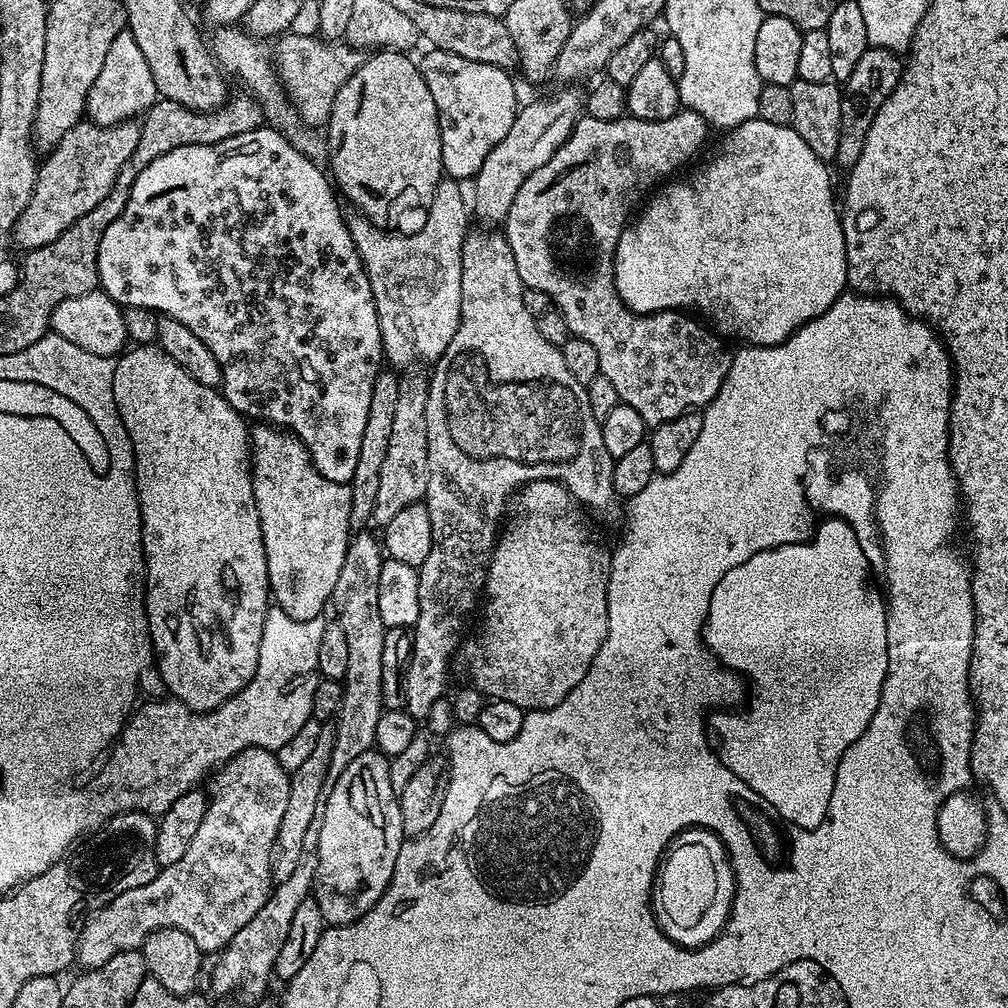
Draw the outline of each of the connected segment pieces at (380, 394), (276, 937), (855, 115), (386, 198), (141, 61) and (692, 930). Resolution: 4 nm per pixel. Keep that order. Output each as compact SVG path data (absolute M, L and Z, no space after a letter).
M381 370L374 378L374 394L370 394L370 414L366 414L366 430L362 433L362 447L358 450L358 466L354 466L354 478L350 485L350 526L353 530L369 527L378 495L378 477L382 474L382 461L390 446L390 434L394 430L394 413L400 393L400 376L392 370Z
M319 818L310 822L302 841L302 855L298 857L298 866L294 866L290 878L279 881L273 887L262 910L258 910L258 914L254 914L254 918L250 918L250 922L246 922L246 926L242 926L242 930L238 930L238 934L234 934L232 941L215 957L217 960L212 968L212 988L218 995L236 992L237 998L248 1006L265 999L267 992L264 991L268 988L268 979L273 979L278 950L282 950L282 942L286 942L290 922L298 911L299 904L310 899L316 879L316 851L321 830L322 822Z
M869 46L862 54L858 66L848 80L843 81L842 95L842 126L838 134L838 150L834 161L835 167L847 170L858 162L862 155L862 146L866 143L866 130L870 130L870 122L874 122L874 114L878 114L878 106L890 98L894 86L898 86L902 71L902 60L899 55L885 48Z
M380 50L375 54L369 55L365 59L364 65L350 78L350 82L346 82L346 86L342 86L342 90L338 90L338 94L332 103L332 112L328 115L326 125L326 161L328 160L329 166L332 167L330 176L334 181L335 187L338 189L339 195L345 201L348 199L356 207L353 209L359 215L366 217L371 224L379 224L381 226L391 225L392 216L406 211L407 208L421 207L420 209L423 209L425 206L431 204L434 190L440 185L441 179L444 176L444 167L442 166L442 138L440 137L440 127L438 126L438 110L434 106L434 98L430 95L430 86L426 86L417 61L415 59L411 60L408 56L411 55L405 54L400 50Z
M127 28L114 38L102 64L101 73L94 80L87 95L85 113L93 124L116 125L143 115L156 102L158 93L150 66L142 55L133 34Z
M686 834L672 844L666 858L670 860L662 868L662 920L654 919L655 933L674 936L688 944L698 944L698 940L700 944L710 942L712 926L719 926L726 918L730 900L730 874L718 842L706 834Z

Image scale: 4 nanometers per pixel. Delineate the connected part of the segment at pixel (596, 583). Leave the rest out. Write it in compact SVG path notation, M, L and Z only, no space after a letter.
M532 480L530 483L523 485L511 497L510 507L506 512L506 524L508 520L508 529L499 533L496 546L492 550L492 561L488 564L488 579L484 582L484 591L482 593L482 608L484 604L484 617L480 620L480 625L476 628L476 633L472 637L469 635L462 644L462 656L464 652L464 668L468 671L468 680L473 689L479 692L481 697L488 700L505 700L506 702L514 702L514 706L525 710L539 710L541 708L553 708L558 706L558 702L562 702L566 698L566 694L570 690L574 690L574 686L578 686L578 682L582 682L582 678L586 678L586 670L590 670L590 662L594 662L594 654L598 654L598 650L602 650L602 642L606 642L606 630L608 629L608 575L612 569L612 557L609 549L604 549L604 544L600 540L596 540L596 532L592 529L592 524L588 521L589 513L577 501L573 500L566 488L563 488L557 480Z

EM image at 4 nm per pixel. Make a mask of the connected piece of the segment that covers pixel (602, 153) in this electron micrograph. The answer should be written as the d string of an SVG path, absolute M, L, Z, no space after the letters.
M687 110L658 122L631 118L599 121L587 114L581 115L550 162L538 166L538 170L522 182L522 190L514 194L514 202L502 221L502 231L514 254L520 281L525 288L550 294L562 318L566 318L569 333L582 338L582 342L590 342L590 346L598 350L600 375L614 382L620 402L634 406L648 426L670 422L689 410L703 409L718 394L732 365L730 348L728 352L723 344L725 341L711 327L703 328L699 319L680 310L647 314L631 312L622 302L614 278L620 229L629 223L634 209L646 194L676 174L671 172L678 171L703 146L708 132L710 125L698 113Z

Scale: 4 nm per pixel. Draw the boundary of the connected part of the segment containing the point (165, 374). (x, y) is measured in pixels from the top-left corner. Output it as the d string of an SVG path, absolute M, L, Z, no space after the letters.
M155 343L141 344L132 346L127 349L116 360L116 369L114 370L114 402L118 406L118 414L122 418L122 422L126 426L126 434L132 443L132 449L136 455L136 493L140 499L140 521L142 522L142 542L144 543L144 609L148 615L148 625L150 626L150 634L152 635L152 650L156 654L156 666L158 669L159 679L162 681L163 687L175 699L178 699L186 705L187 708L193 708L196 712L213 712L218 706L222 706L234 694L238 694L246 687L254 678L254 670L258 670L258 646L262 642L262 626L264 619L270 607L270 593L268 591L268 567L266 566L266 546L262 542L262 526L258 518L258 506L254 502L254 494L252 493L252 457L250 455L250 428L245 417L239 412L235 412L230 406L230 402L217 389L210 386L202 386L202 382L194 382L194 378L190 378L190 374L186 374L186 370L182 370L182 366L178 366L178 362L174 362L174 358L170 358L170 354L166 354Z

